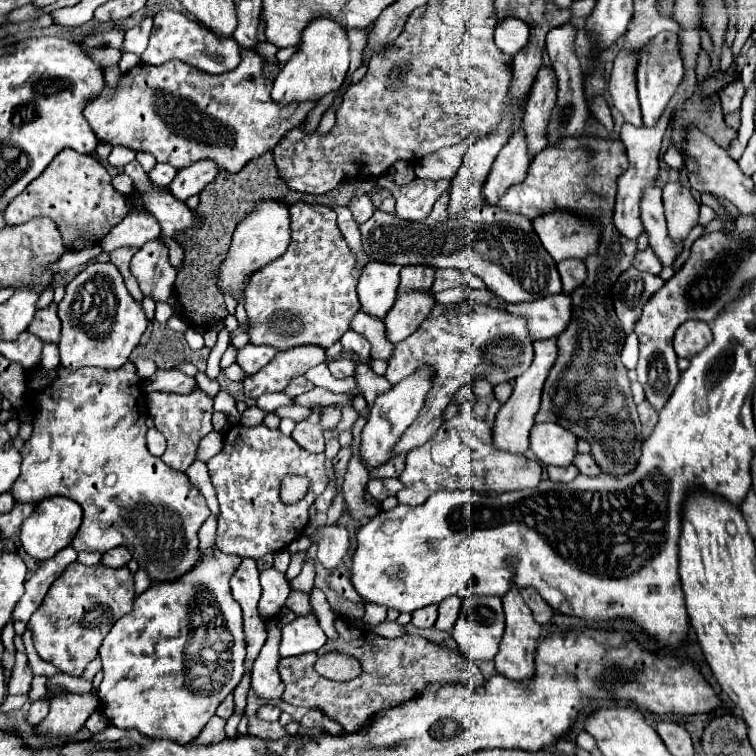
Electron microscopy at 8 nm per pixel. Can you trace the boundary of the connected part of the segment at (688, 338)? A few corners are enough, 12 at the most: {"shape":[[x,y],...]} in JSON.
{"shape":[[686,321],[674,333],[678,357],[694,357],[712,341],[704,321]]}

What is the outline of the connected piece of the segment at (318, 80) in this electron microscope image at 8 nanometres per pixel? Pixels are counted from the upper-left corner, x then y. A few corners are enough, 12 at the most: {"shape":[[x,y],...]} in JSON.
{"shape":[[310,21],[274,79],[278,103],[340,89],[348,31]]}

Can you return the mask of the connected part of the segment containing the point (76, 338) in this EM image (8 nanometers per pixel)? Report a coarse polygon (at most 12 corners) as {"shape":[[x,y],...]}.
{"shape":[[112,263],[58,303],[62,367],[122,367],[148,319]]}

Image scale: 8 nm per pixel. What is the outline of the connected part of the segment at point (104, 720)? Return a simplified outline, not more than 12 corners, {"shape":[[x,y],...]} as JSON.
{"shape":[[100,709],[88,717],[86,727],[92,733],[108,725],[108,717],[104,717]]}

